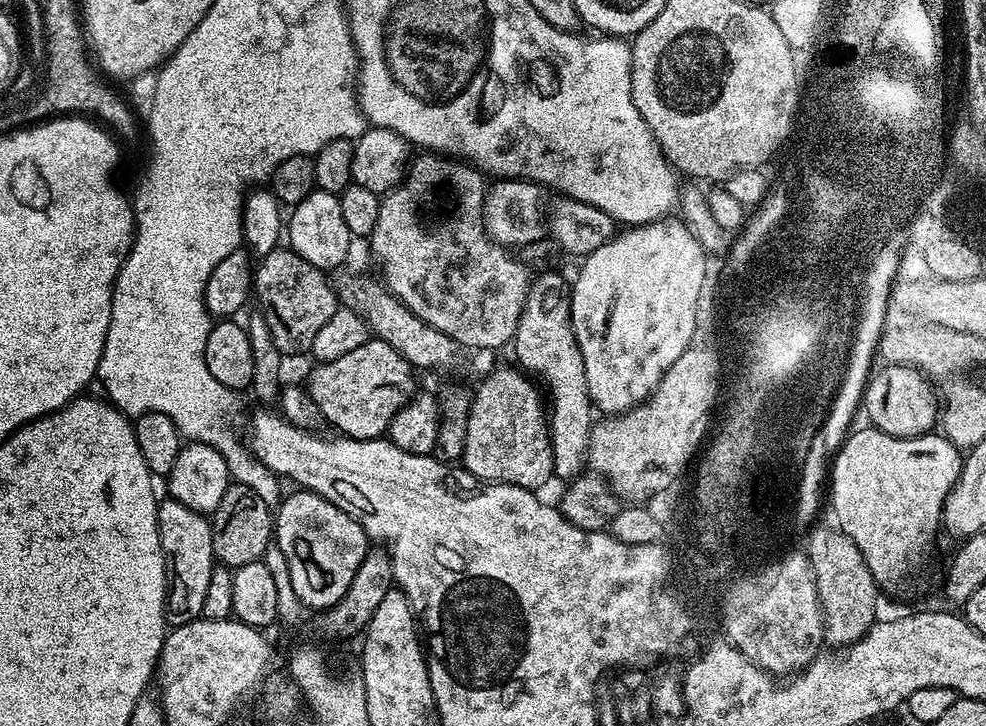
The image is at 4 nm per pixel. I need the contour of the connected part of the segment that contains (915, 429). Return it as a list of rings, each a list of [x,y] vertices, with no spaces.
[[[885,365],[881,369],[869,379],[863,392],[862,410],[869,418],[867,421],[892,437],[927,435],[938,420],[938,396],[932,382],[908,365]]]

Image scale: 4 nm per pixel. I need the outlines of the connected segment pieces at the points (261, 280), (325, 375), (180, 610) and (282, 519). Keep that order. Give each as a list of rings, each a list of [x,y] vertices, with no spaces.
[[[277,246],[255,265],[254,300],[260,303],[259,315],[270,326],[270,338],[274,338],[274,346],[281,354],[311,349],[314,334],[338,311],[336,291],[323,276],[321,269],[306,262],[288,246]]]
[[[369,338],[365,344],[350,350],[350,354],[342,354],[342,358],[326,360],[315,365],[316,369],[308,376],[306,391],[308,397],[318,406],[325,421],[337,428],[349,440],[379,440],[387,433],[392,419],[404,409],[405,404],[413,399],[413,369],[407,360],[398,354],[386,342]]]
[[[171,498],[161,499],[157,503],[156,517],[164,555],[164,577],[168,579],[166,620],[172,628],[177,628],[202,617],[202,602],[206,602],[210,574],[217,563],[212,545],[212,521],[205,513],[194,512]]]
[[[296,490],[293,496],[285,495],[281,499],[280,507],[274,512],[274,543],[285,555],[294,594],[308,610],[335,608],[338,598],[347,594],[348,587],[353,582],[355,574],[358,573],[360,564],[370,551],[368,535],[365,534],[359,520],[350,518],[350,514],[338,510],[338,506],[324,500],[317,492],[307,490]]]

